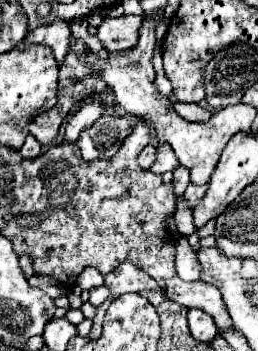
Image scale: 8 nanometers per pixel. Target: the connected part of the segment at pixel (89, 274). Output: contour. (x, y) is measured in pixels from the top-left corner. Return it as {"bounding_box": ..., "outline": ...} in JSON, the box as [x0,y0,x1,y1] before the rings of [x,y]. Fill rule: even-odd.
{"bounding_box":[76,268,102,290],"outline":[[[86,268],[80,276],[78,276],[78,282],[76,282],[82,290],[90,290],[94,286],[100,286],[102,284],[102,274],[98,270],[92,270],[92,268]]]}

